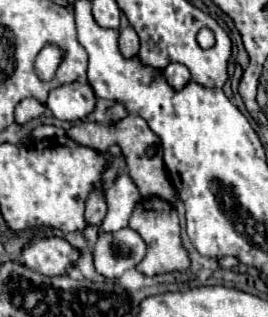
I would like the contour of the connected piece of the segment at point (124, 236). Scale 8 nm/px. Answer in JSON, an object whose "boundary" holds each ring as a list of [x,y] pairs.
{"boundary":[[[129,227],[99,235],[95,243],[95,269],[107,279],[121,279],[121,275],[133,269],[145,257],[143,239]]]}

